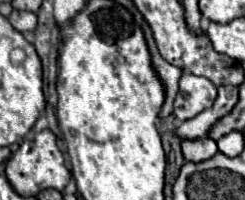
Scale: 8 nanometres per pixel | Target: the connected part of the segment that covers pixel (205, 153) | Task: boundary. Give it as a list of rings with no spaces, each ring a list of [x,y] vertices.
[[[198,138],[198,140],[184,140],[182,154],[190,162],[202,162],[212,158],[218,152],[218,146],[212,138]]]

